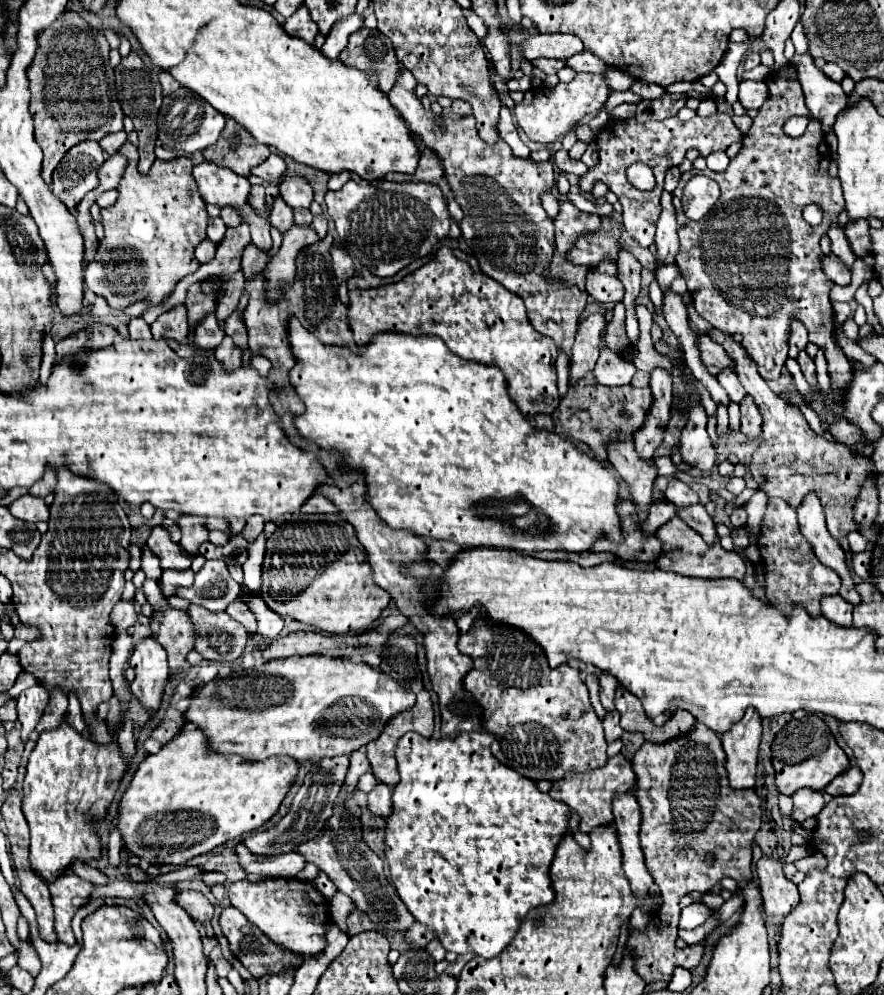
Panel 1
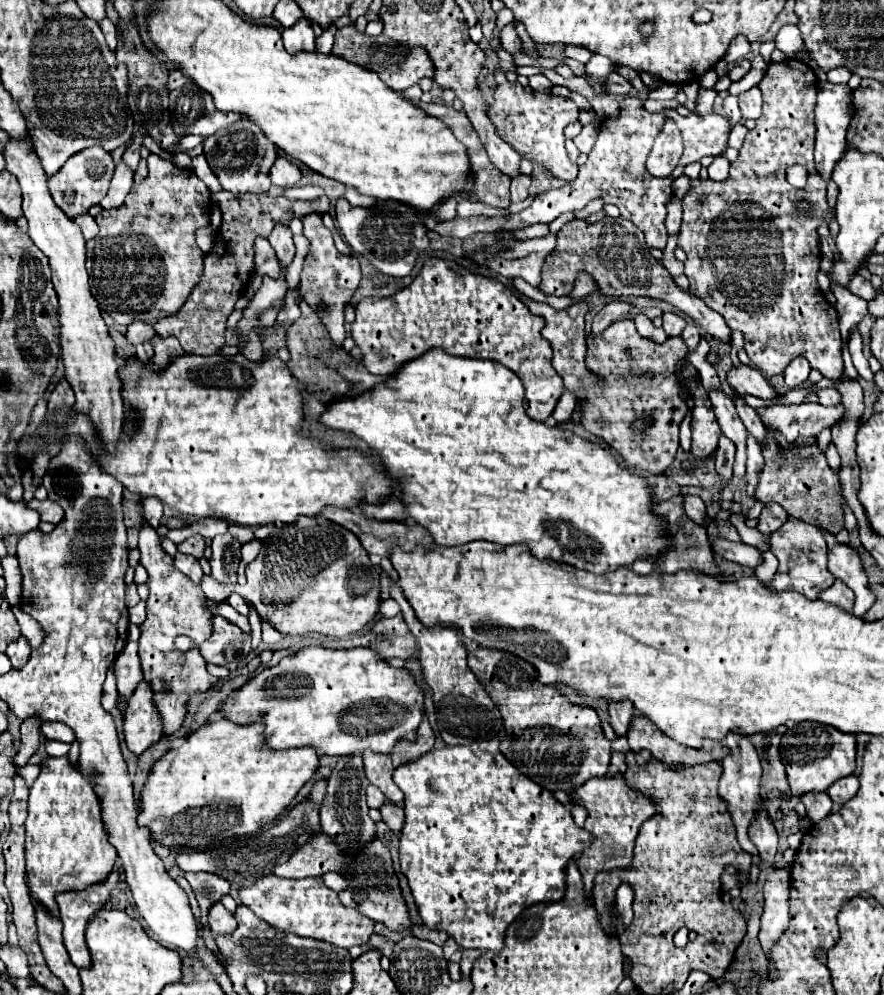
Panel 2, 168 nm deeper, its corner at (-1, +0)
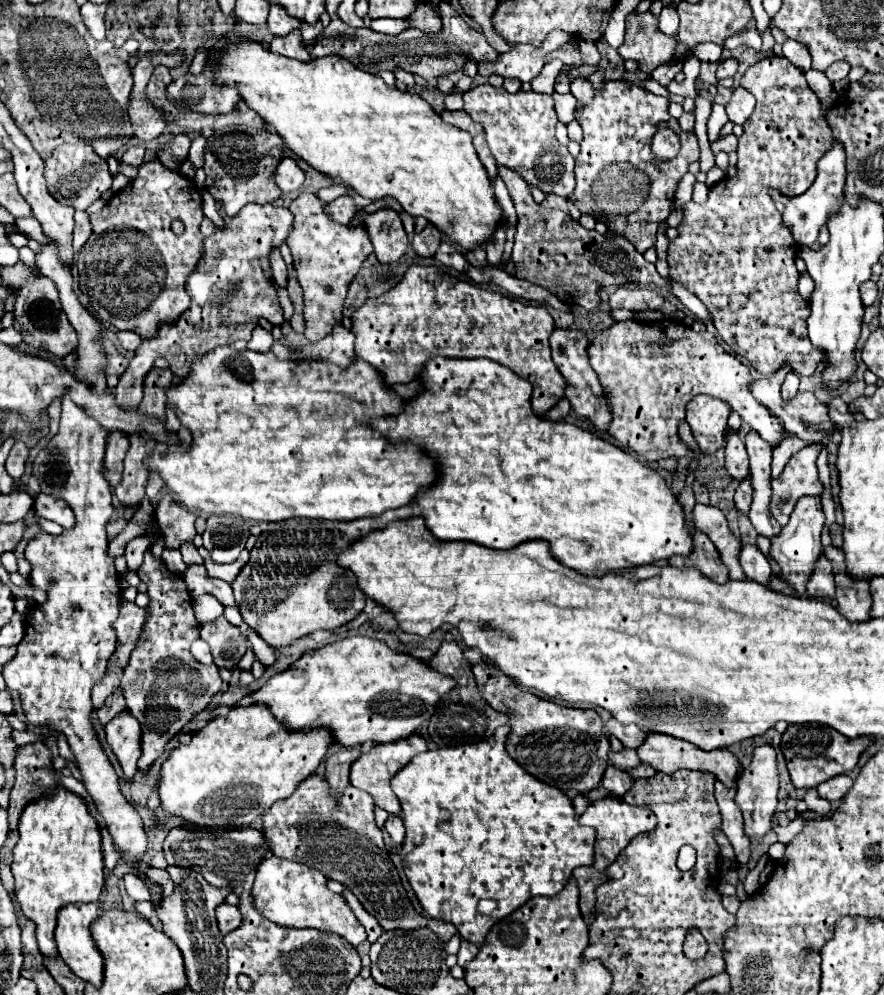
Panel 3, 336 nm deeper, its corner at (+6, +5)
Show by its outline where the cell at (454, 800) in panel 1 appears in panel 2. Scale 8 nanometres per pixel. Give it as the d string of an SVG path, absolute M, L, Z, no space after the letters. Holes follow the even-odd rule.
M499 739L491 741L475 741L471 745L457 745L457 747L443 747L443 749L433 749L431 753L423 755L421 759L401 765L393 773L395 785L403 791L405 795L405 827L401 831L401 841L399 841L399 857L401 857L401 871L405 873L411 893L415 897L419 915L423 923L429 929L441 929L447 931L459 947L463 949L481 949L481 951L493 951L499 953L503 949L503 939L505 939L505 929L509 923L527 907L535 903L547 903L547 901L559 901L565 895L565 869L569 861L585 851L593 842L593 835L583 831L581 827L575 825L571 811L561 805L547 789L535 785L529 777L523 777L519 769L515 769L499 751Z

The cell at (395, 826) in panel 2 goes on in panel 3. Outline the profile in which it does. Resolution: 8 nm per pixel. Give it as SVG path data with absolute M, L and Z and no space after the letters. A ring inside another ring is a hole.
M390 814L388 820L386 820L386 824L384 824L384 828L386 828L386 832L392 836L392 840L396 844L402 844L402 840L404 840L404 824L402 824L400 816Z

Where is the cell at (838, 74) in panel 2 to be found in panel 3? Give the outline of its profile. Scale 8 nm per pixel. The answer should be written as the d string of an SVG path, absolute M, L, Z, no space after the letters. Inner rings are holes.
M834 62L832 66L828 66L828 70L824 74L828 76L830 82L836 82L836 80L846 78L848 72L850 72L850 64L848 62Z

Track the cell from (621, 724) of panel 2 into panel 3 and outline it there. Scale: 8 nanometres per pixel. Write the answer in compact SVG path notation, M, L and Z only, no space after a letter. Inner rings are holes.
M610 718L610 720L604 724L604 728L606 728L606 734L616 736L616 738L618 738L624 746L628 746L628 748L638 748L640 742L642 742L644 736L646 736L636 724L624 726L624 724L616 722L616 718Z

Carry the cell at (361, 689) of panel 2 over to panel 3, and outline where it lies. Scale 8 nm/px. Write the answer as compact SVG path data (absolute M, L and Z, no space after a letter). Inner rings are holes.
M350 636L318 650L304 652L290 668L274 674L260 690L252 692L252 700L266 704L274 718L286 724L290 730L300 732L324 726L332 732L338 746L354 748L368 744L390 744L412 736L428 720L428 716L432 716L436 700L440 700L454 686L456 682L452 678L428 668L428 664L422 660L394 652L380 640Z

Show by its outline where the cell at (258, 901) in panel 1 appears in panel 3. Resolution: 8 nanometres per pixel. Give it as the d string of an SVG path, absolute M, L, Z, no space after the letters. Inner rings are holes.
M268 856L256 870L256 880L252 886L252 906L264 918L274 924L290 928L316 928L322 932L338 934L348 940L348 944L358 946L366 940L366 930L354 918L352 910L346 906L342 894L334 894L326 886L326 876L306 864L282 860L278 856Z

